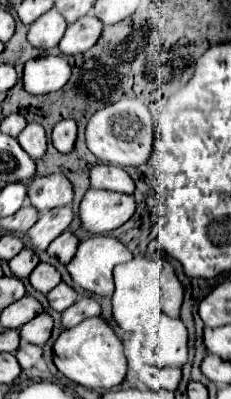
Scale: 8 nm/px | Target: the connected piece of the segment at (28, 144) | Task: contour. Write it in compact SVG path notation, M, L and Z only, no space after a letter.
M36 122L26 124L26 128L18 136L18 142L28 152L28 156L32 156L34 160L46 154L46 134L44 134L44 128Z

